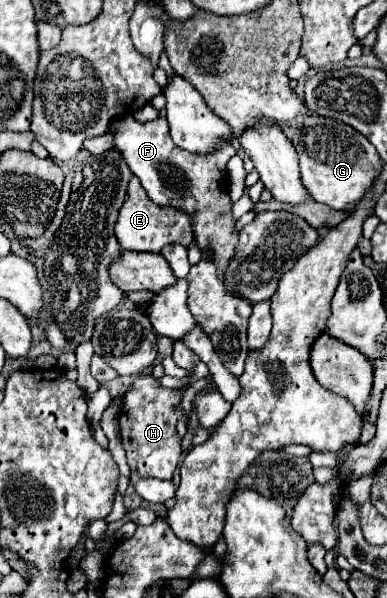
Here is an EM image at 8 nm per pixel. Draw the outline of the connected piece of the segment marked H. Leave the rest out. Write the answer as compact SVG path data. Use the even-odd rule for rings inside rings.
M151 375L135 379L133 389L125 395L119 413L121 441L131 469L141 477L171 479L181 457L181 441L187 433L187 413L181 409L181 395L175 389L159 387Z

